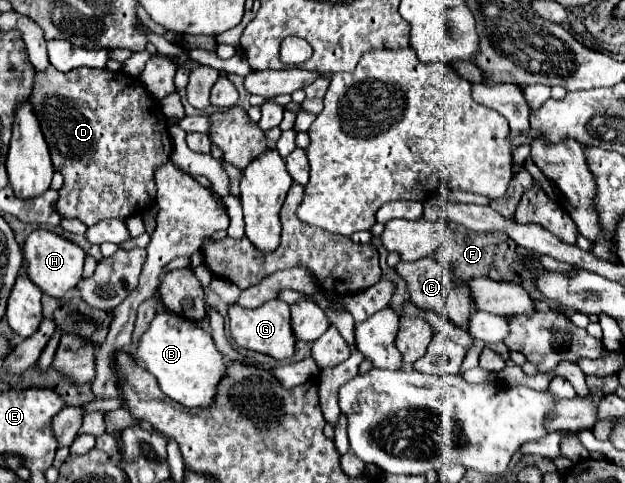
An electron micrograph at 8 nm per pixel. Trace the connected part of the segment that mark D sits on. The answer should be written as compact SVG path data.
M49 65L45 71L35 73L29 103L33 105L43 137L49 145L53 167L65 179L57 201L57 211L63 217L75 217L89 227L109 217L139 215L155 203L153 169L157 169L161 161L169 159L173 147L167 131L167 117L163 111L159 111L157 101L145 89L139 77L131 77L129 83L127 75L107 69L81 67L63 73Z

